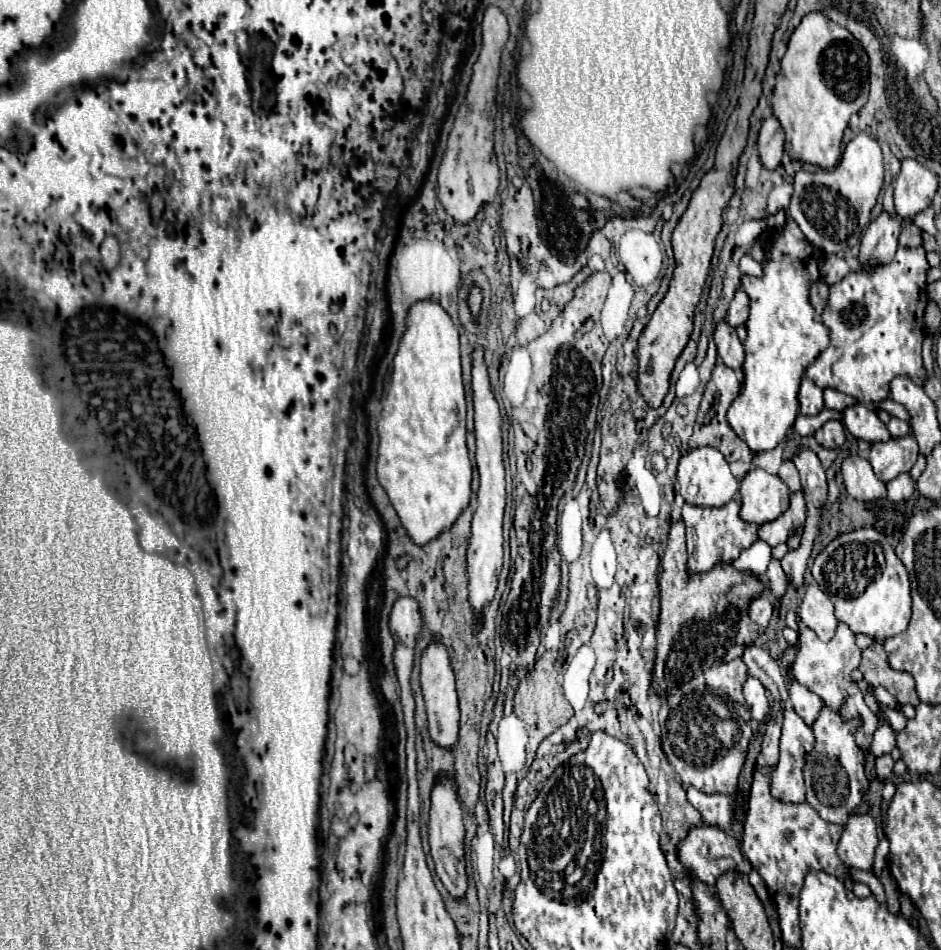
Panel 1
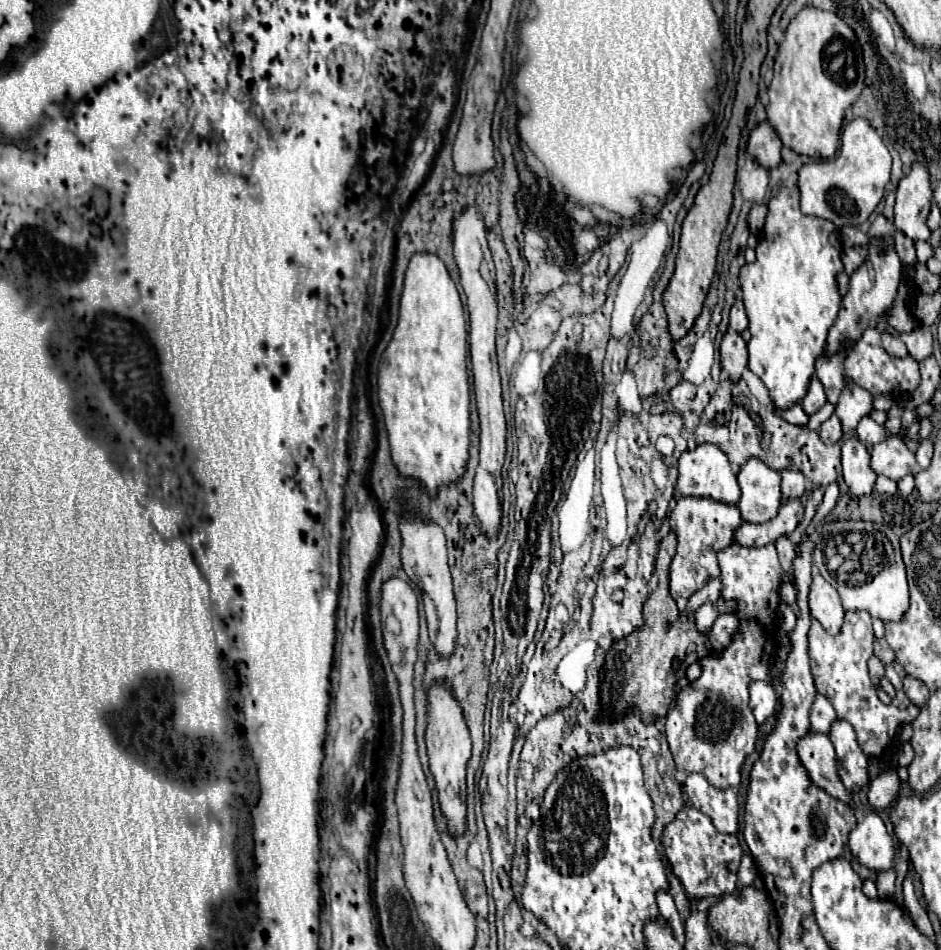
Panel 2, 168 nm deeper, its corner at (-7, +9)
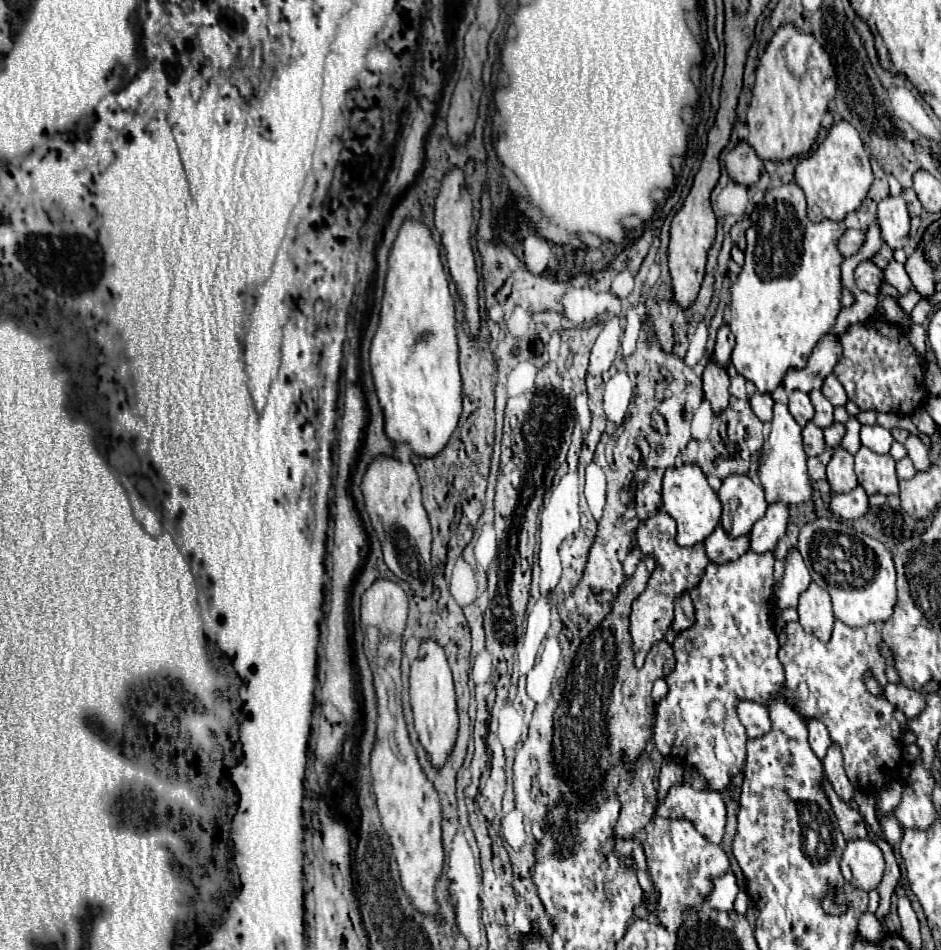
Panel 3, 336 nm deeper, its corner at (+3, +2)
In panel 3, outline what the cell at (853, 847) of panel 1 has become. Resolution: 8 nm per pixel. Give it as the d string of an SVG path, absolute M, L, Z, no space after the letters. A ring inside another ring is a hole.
M851 840L841 858L841 872L851 886L869 892L877 888L883 878L883 852L871 840Z

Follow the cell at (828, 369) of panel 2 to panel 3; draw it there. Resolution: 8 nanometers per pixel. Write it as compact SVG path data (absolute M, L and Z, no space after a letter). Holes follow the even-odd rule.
M813 390L811 394L811 402L815 406L815 416L813 416L813 422L819 426L819 428L827 428L833 424L833 404L823 396L821 390Z

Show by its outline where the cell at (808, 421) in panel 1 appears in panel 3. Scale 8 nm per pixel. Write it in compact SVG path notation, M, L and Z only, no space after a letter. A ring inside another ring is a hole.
M755 392L749 402L751 402L751 408L753 408L753 412L759 416L761 422L773 420L773 398L771 398L771 394Z

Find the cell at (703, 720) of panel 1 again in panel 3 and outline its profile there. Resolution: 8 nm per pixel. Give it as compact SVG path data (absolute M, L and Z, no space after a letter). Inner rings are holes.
M745 552L741 558L727 564L709 564L701 582L689 590L695 606L695 624L681 630L675 636L675 670L665 678L669 692L657 706L657 722L653 740L663 756L673 756L675 760L695 766L709 786L717 792L725 790L731 778L743 768L747 734L737 718L737 704L741 700L751 700L767 705L781 688L783 668L777 660L779 640L769 622L769 608L773 596L773 554L765 552L757 556L755 552Z

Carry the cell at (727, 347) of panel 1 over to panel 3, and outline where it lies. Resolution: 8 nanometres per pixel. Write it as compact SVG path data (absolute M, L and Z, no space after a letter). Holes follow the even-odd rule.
M713 360L707 364L703 372L703 396L711 404L713 414L719 414L729 404L729 376L725 368L717 368Z

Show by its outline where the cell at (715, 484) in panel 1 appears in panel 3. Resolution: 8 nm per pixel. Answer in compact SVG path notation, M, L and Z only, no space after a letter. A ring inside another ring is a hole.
M687 464L681 468L667 468L663 476L661 498L665 512L677 522L675 542L679 546L693 546L697 542L703 542L719 524L721 502L717 500L717 494L709 488L707 476L695 464Z

